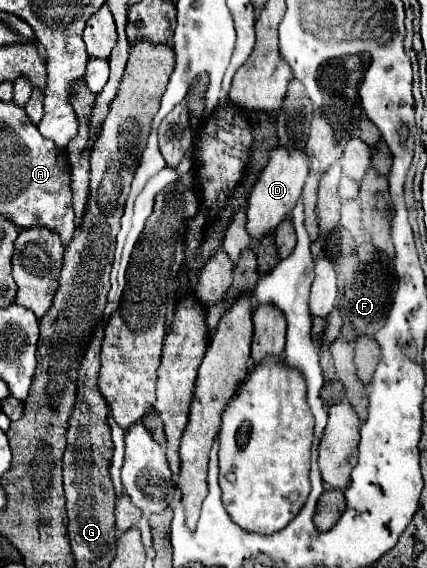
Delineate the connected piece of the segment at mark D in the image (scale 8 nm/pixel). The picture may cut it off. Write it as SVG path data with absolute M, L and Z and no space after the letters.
M284 148L272 150L266 168L258 176L258 180L250 192L250 198L248 198L246 230L252 240L262 240L264 236L270 236L276 230L276 226L292 212L294 204L298 202L298 198L302 194L302 186L304 186L306 176L308 176L308 164L306 164L304 154L300 154L296 150L290 152Z

